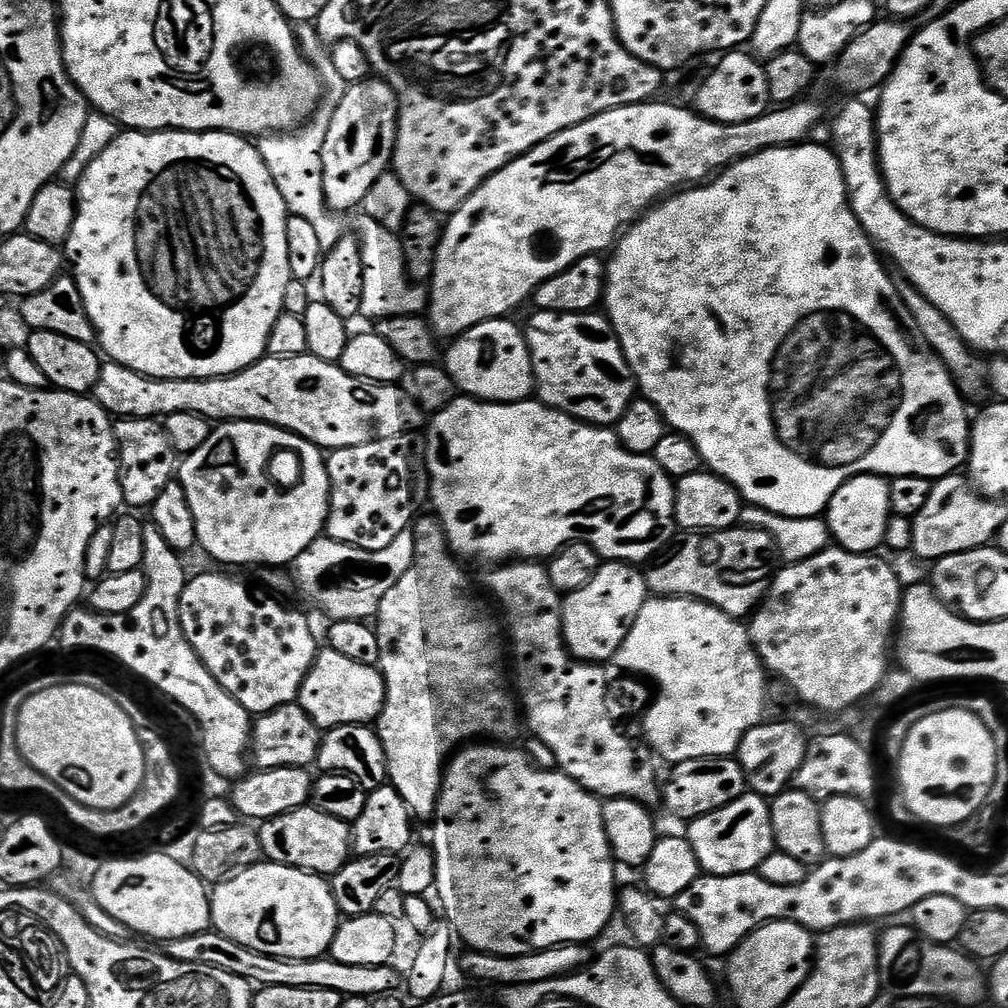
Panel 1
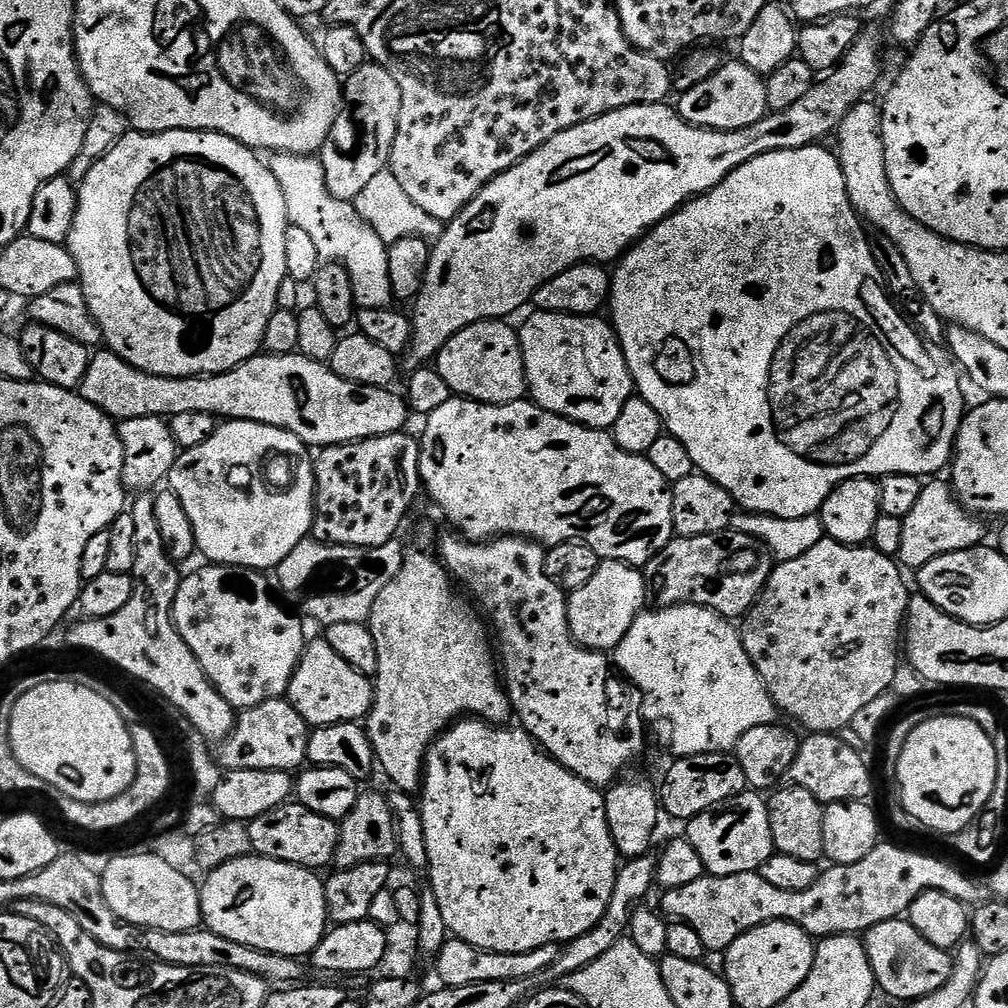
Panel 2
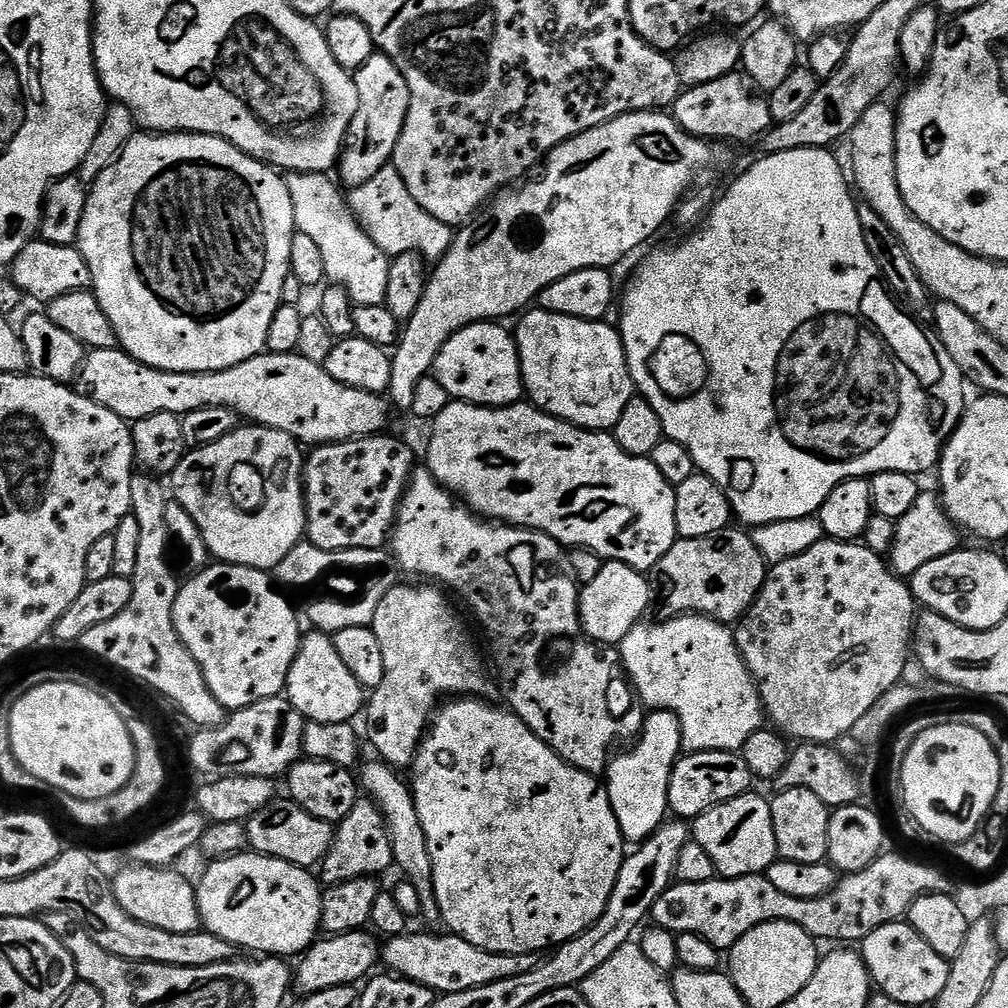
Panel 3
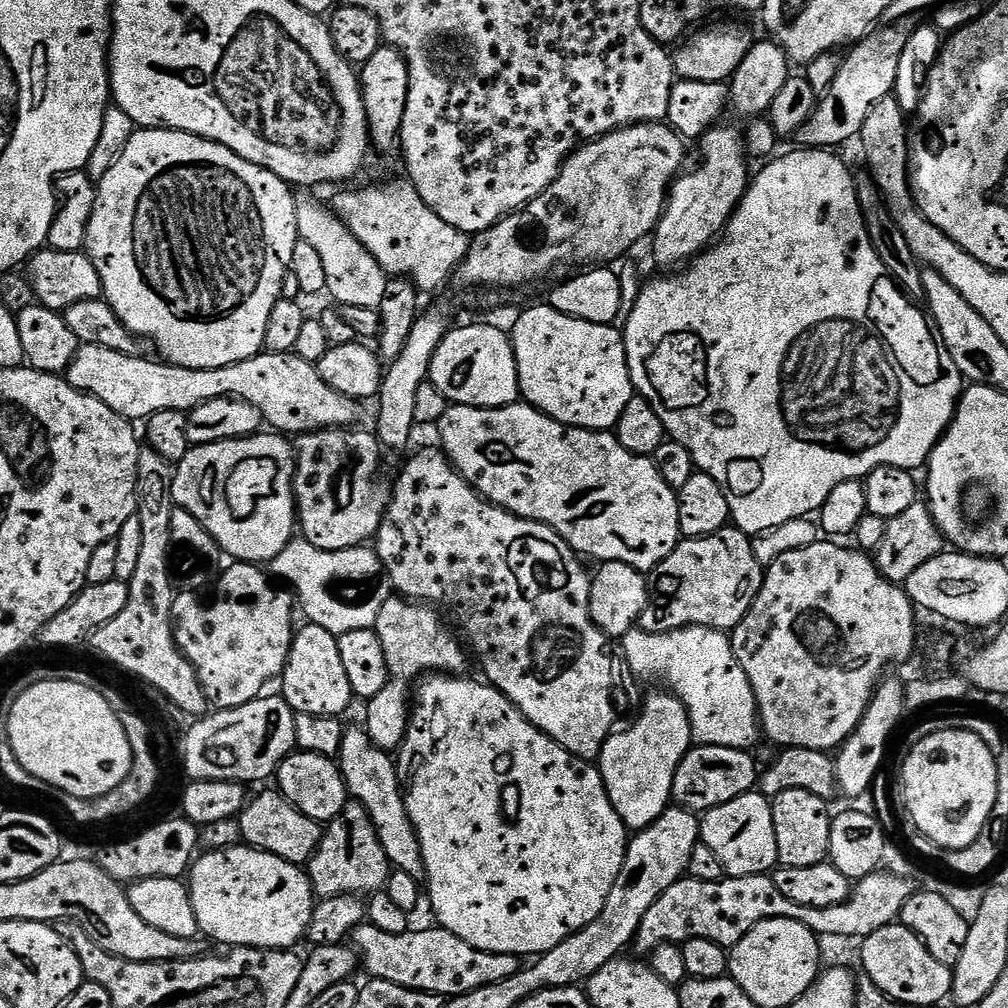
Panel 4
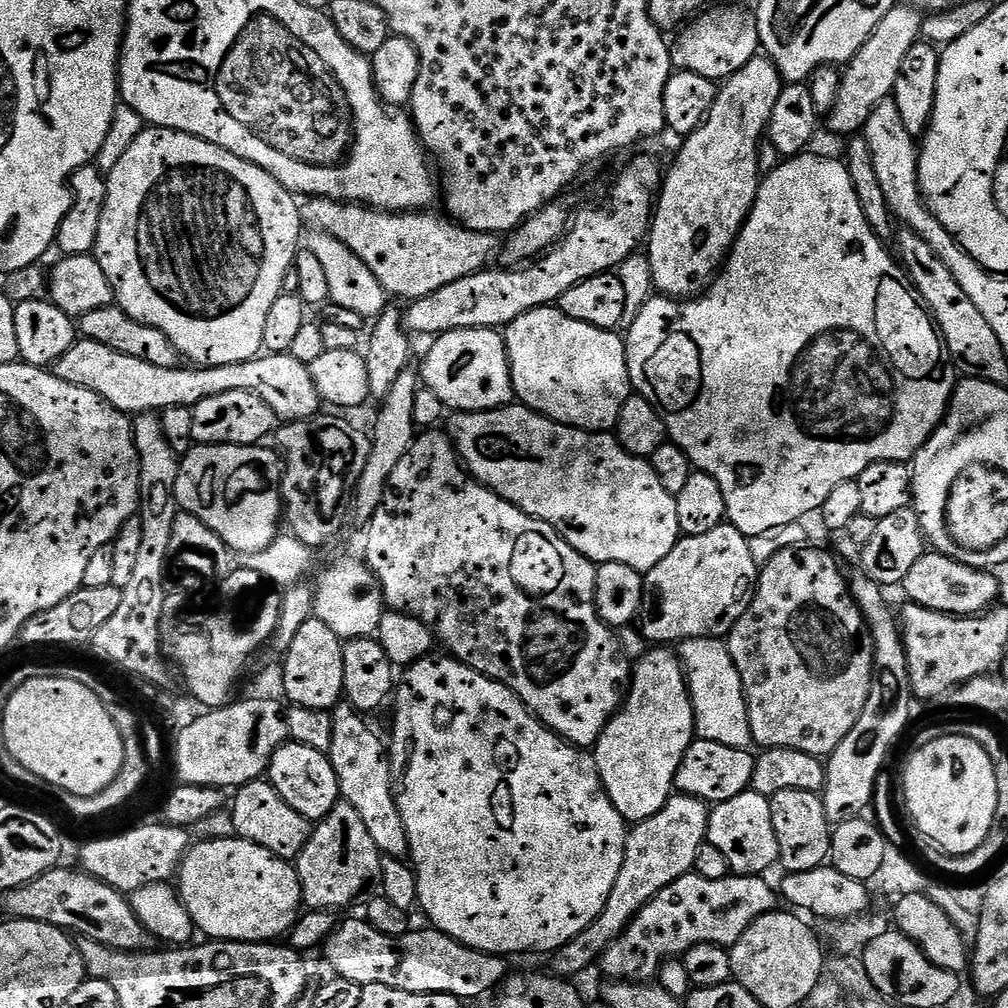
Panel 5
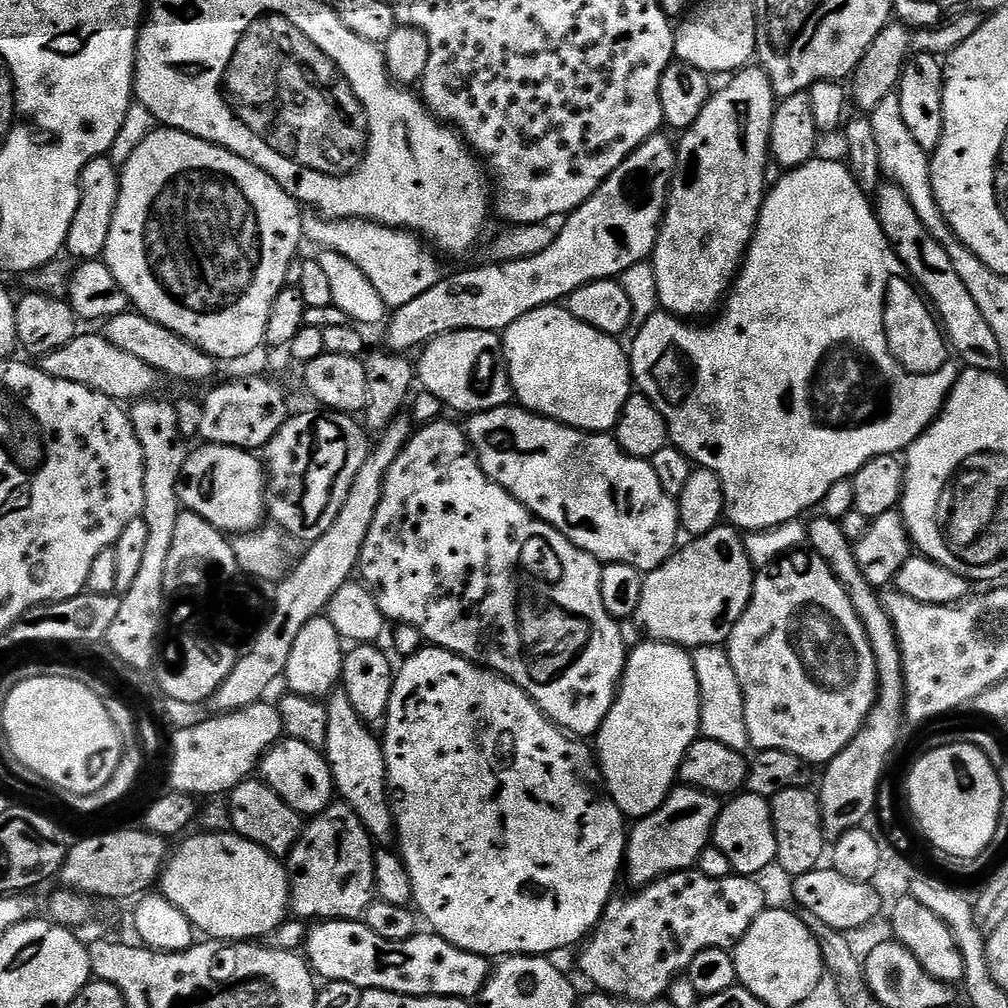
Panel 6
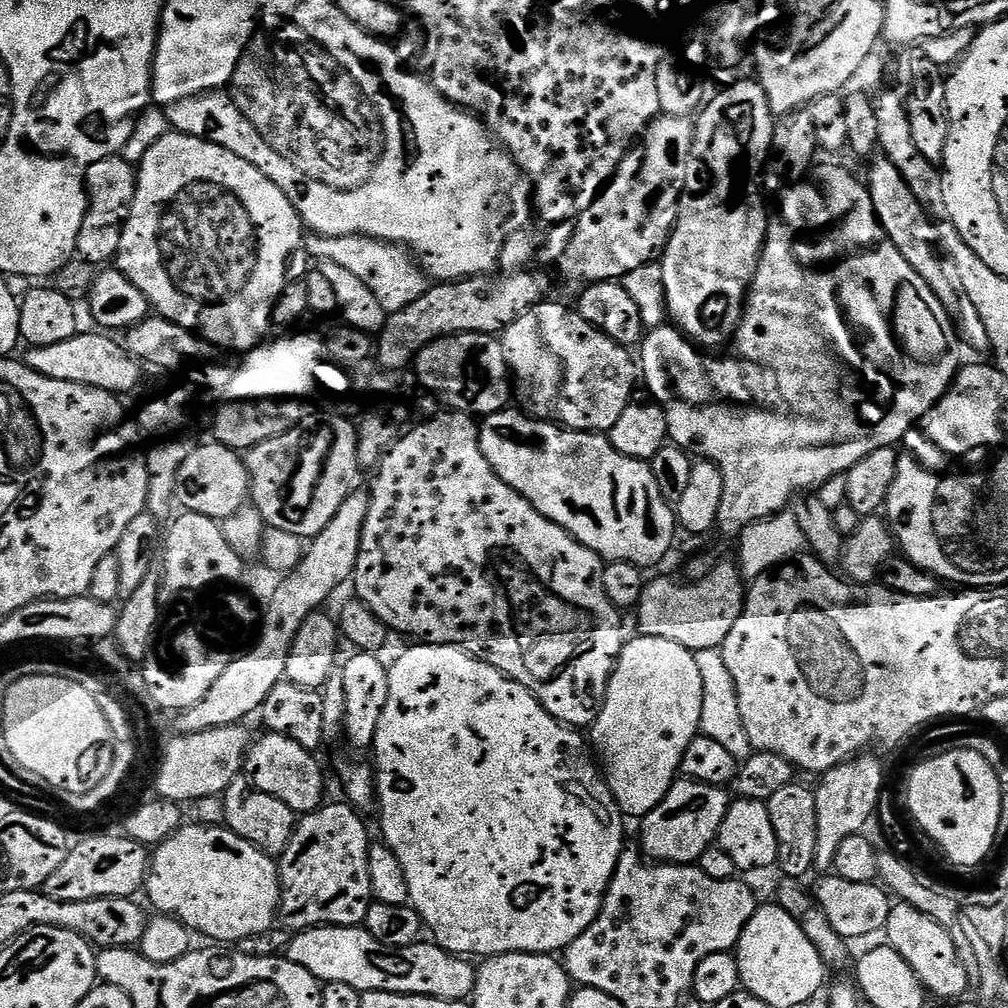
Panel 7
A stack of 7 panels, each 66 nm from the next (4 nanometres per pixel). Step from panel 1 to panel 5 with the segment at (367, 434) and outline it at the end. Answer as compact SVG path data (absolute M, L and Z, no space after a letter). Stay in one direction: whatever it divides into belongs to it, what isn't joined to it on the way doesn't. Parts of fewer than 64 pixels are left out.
M83 338L77 339L74 346L70 346L70 350L66 350L66 354L62 354L62 358L58 358L58 362L54 365L54 371L58 378L62 378L62 382L70 382L70 386L82 386L86 390L90 390L94 394L98 394L107 404L112 404L117 410L125 414L156 414L165 408L173 408L174 406L182 406L183 408L192 409L195 404L202 402L202 398L210 398L214 394L226 394L230 390L246 390L258 394L258 398L262 398L262 402L266 402L266 406L270 406L270 410L274 410L274 414L284 422L294 420L309 419L321 411L322 401L318 390L314 386L312 376L308 373L308 365L298 362L290 354L264 354L254 360L247 360L241 364L231 364L230 366L177 366L175 368L163 368L162 366L150 366L150 362L138 362L138 358L130 358L130 354L118 354L118 350L110 350L110 346L102 346L102 342L94 342Z

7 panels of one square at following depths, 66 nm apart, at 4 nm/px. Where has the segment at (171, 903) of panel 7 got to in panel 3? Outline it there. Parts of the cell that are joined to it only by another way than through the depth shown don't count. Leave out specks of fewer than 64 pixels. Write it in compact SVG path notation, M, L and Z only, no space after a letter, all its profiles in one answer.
M251 850L228 856L224 860L211 861L207 866L209 868L200 876L200 884L198 880L195 885L200 922L207 931L236 945L237 949L249 948L252 954L267 954L272 958L289 958L288 956L292 955L295 957L312 947L321 931L322 884L309 869L282 862L278 858L261 856L259 852Z

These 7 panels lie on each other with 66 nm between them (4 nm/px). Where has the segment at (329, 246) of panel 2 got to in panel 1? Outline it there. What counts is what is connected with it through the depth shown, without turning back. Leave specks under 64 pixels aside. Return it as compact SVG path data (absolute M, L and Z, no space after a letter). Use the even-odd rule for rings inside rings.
M327 102L317 107L314 115L295 130L274 132L261 136L258 147L262 154L262 162L266 162L266 170L270 170L270 178L274 178L274 186L278 186L278 194L282 194L282 202L286 202L289 213L294 216L306 216L311 224L322 226L325 233L332 238L339 237L342 229L327 204L324 203L324 187L322 186L322 160L320 151L326 138L326 130L330 126L333 105ZM364 218L361 221L358 239L364 273L360 316L375 322L391 316L421 315L428 307L428 293L419 283L408 279L408 272L404 268L404 251L400 245L401 237L393 229L383 228L377 220Z

